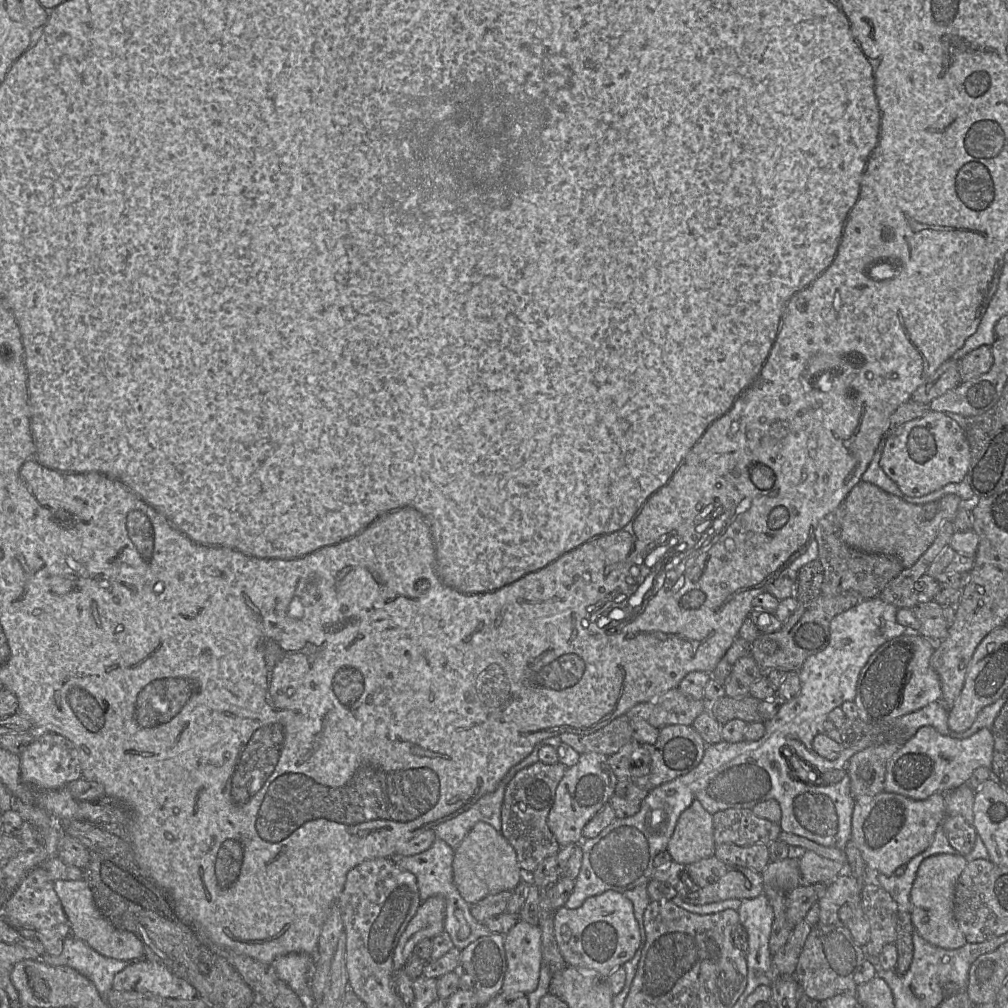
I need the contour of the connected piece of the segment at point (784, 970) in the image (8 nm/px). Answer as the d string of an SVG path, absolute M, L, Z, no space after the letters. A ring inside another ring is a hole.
M805 920L796 924L786 944L772 956L770 967L771 983L783 975L793 975L799 955L812 926Z

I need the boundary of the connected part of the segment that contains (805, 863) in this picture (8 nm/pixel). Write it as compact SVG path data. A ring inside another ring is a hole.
M806 850L799 858L799 869L803 884L828 884L846 871L846 865Z

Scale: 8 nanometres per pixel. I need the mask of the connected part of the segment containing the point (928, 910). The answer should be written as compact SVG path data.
M938 854L926 858L919 866L910 893L911 922L914 930L933 946L955 950L967 943L954 917L955 886L967 863L961 855Z

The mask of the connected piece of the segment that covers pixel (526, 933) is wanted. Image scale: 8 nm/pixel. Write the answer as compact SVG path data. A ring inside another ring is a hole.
M520 919L504 935L507 960L502 995L507 1000L526 996L539 983L542 966L542 933L539 925L531 925Z

